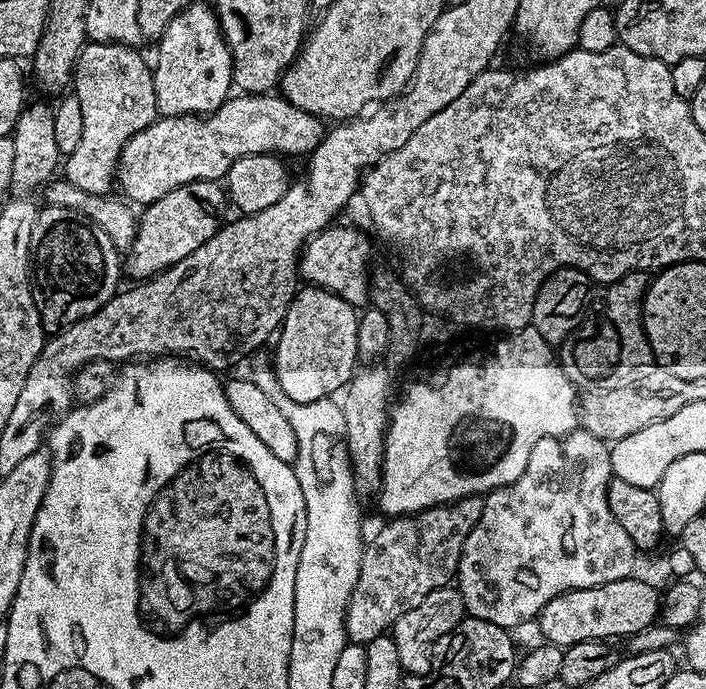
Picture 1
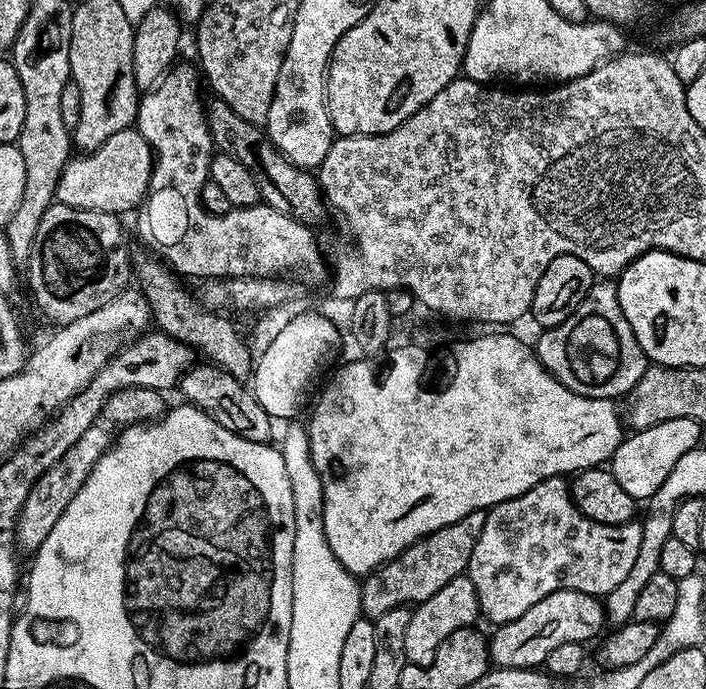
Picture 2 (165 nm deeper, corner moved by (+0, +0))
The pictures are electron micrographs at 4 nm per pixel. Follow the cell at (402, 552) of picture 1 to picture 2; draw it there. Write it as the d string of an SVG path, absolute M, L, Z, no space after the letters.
M487 511L471 512L458 522L450 522L450 526L442 526L442 530L434 530L414 542L402 554L393 560L387 560L381 568L376 568L363 577L360 585L360 610L365 617L375 618L386 614L386 610L394 610L405 606L415 606L426 602L450 578L465 575L470 554L474 554L474 542L478 542L478 534L482 534L482 526L486 526Z

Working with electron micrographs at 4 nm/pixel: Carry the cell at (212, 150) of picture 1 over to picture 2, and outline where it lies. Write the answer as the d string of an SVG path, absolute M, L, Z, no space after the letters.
M135 127L118 130L118 134L106 138L106 142L98 146L98 150L76 154L69 159L56 187L56 200L78 210L113 214L125 214L124 212L128 211L131 213L139 209L148 195L153 159L152 147Z

